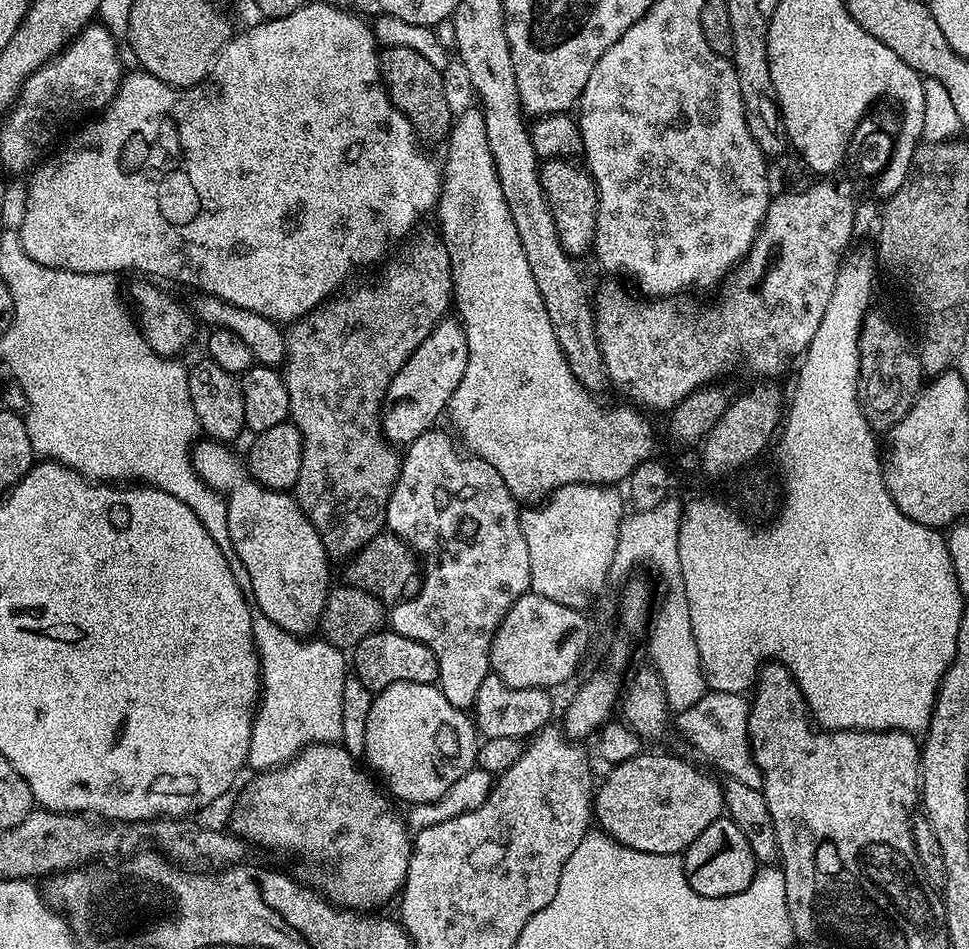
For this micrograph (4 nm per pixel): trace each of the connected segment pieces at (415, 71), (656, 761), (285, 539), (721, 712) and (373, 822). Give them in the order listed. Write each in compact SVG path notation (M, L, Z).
M385 48L379 53L380 78L388 97L403 116L412 123L412 130L421 141L440 140L447 137L453 123L454 111L444 93L444 76L421 54L406 48Z
M637 754L607 769L608 777L599 781L594 792L594 820L599 831L609 835L622 846L646 854L674 856L683 853L706 826L721 819L724 811L724 789L704 772L676 756L644 756Z
M207 438L201 439L199 443L193 447L192 450L192 469L196 472L196 475L201 484L206 488L212 489L214 492L223 494L226 497L226 503L228 506L228 521L230 522L230 538L234 542L234 550L238 554L238 558L242 562L242 566L246 566L246 570L250 574L250 582L254 586L251 599L254 601L255 607L259 608L260 615L270 618L270 622L274 622L278 626L282 626L282 630L286 630L291 636L299 636L301 638L307 637L309 634L317 631L320 615L322 610L326 606L326 598L330 591L330 583L328 584L328 563L330 563L330 557L322 546L322 538L318 538L318 530L314 530L312 523L306 518L306 514L300 509L299 504L288 492L275 492L269 488L263 488L257 480L252 479L248 475L247 467L231 452L229 445L224 442L217 442Z
M707 691L694 706L677 715L681 734L729 779L742 782L751 788L763 787L759 768L752 760L748 741L749 701L742 694L726 694L724 691Z
M312 744L303 748L287 764L253 775L248 789L240 796L231 831L249 845L257 844L272 852L289 852L316 864L332 860L336 869L332 872L332 885L326 891L327 899L344 910L380 910L376 908L387 900L395 901L403 889L412 857L412 840L405 817L388 809L389 797L379 787L376 789L356 766L357 761L342 746Z

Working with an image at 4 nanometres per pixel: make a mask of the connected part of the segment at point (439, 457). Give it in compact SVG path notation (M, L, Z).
M424 432L407 445L405 452L408 453L403 453L396 485L384 508L387 531L403 540L423 564L420 593L399 601L393 612L391 609L390 628L425 644L436 655L440 692L450 706L468 710L476 703L478 686L482 686L490 674L488 655L492 636L510 606L532 587L530 550L526 550L526 538L522 538L520 529L521 509L506 482L502 482L502 474L498 474L490 462L461 447L457 437L448 432Z

